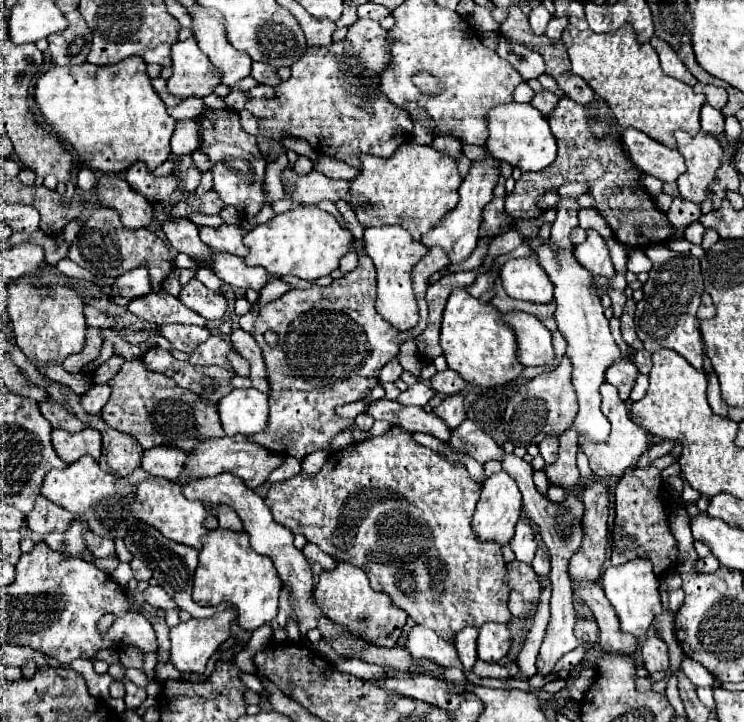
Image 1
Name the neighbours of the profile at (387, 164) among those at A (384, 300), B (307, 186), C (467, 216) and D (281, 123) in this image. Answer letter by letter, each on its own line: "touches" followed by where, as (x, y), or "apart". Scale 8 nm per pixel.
A: touches (399, 225)
B: touches (348, 191)
C: touches (447, 212)
D: touches (380, 156)

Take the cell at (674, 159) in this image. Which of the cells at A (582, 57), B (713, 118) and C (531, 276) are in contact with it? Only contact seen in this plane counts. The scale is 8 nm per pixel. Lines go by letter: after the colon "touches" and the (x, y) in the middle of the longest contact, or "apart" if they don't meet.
A: touches (649, 136)
B: apart
C: apart

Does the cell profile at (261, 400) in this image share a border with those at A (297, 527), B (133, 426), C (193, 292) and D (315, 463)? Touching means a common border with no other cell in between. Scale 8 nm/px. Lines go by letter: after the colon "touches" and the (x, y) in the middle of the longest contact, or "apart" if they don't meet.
A: apart
B: touches (219, 420)
C: apart
D: apart

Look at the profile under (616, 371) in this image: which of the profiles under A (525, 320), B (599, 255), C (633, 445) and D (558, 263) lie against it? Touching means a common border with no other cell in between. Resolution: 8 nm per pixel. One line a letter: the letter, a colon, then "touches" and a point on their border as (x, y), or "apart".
A: apart
B: apart
C: touches (616, 390)
D: touches (608, 367)

